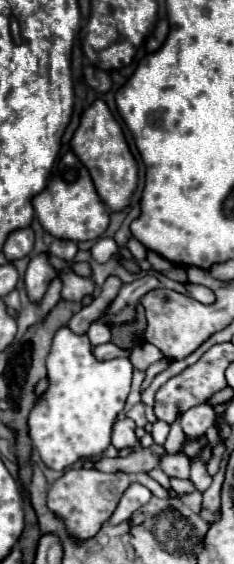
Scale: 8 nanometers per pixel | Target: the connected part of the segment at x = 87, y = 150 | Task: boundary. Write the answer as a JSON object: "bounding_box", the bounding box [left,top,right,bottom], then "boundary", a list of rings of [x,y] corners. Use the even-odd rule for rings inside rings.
{"bounding_box":[72,101,138,211],"boundary":[[[96,101],[90,109],[84,111],[80,125],[72,137],[72,149],[80,157],[80,161],[88,167],[102,203],[110,211],[126,209],[134,189],[138,187],[138,163],[136,163],[134,155],[130,153],[122,127],[112,117],[112,113],[104,101]]]}

